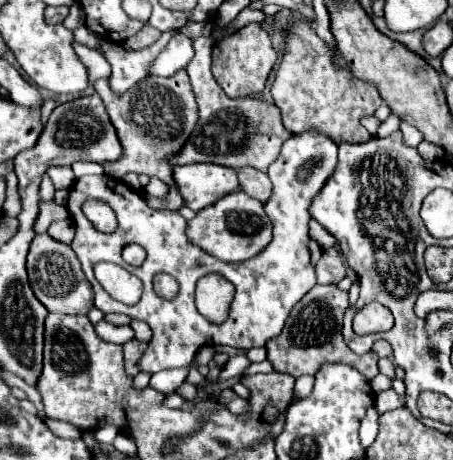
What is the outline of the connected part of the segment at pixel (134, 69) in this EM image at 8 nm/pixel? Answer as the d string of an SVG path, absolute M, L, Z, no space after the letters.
M175 30L171 32L165 32L159 42L155 42L153 46L149 48L143 48L143 50L125 50L121 44L115 44L111 40L101 40L99 44L99 50L101 54L107 58L107 62L111 64L113 68L113 74L109 78L109 84L111 84L111 90L115 94L123 94L127 92L135 82L139 82L143 76L147 76L147 66L149 62L169 44L171 36L175 34Z

